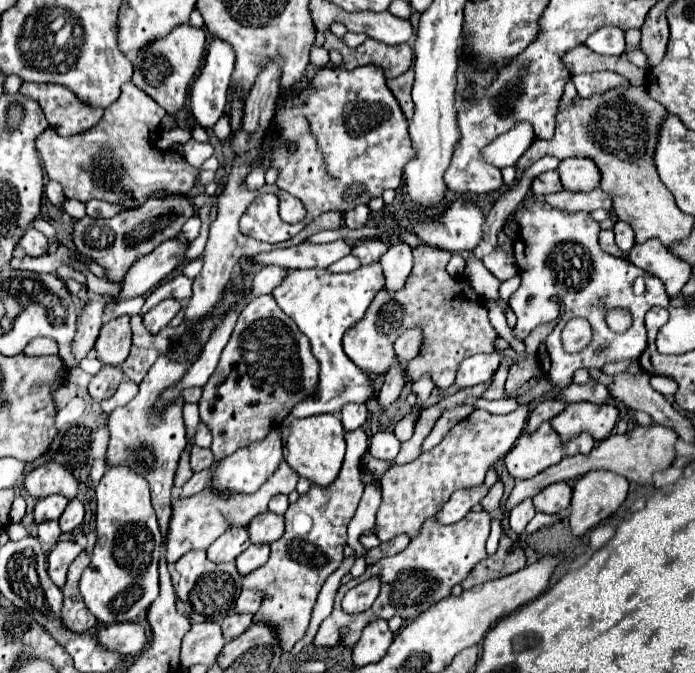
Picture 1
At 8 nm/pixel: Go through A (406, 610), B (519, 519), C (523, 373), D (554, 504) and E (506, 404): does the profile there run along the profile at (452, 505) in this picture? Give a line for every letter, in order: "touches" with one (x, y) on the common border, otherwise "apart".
A: touches (450, 523)
B: apart
C: apart
D: apart
E: apart

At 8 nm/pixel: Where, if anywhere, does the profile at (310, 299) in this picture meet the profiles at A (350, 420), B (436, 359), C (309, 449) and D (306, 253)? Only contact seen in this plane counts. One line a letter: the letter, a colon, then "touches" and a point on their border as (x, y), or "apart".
A: touches (350, 402)
B: touches (350, 327)
C: touches (314, 415)
D: touches (307, 268)

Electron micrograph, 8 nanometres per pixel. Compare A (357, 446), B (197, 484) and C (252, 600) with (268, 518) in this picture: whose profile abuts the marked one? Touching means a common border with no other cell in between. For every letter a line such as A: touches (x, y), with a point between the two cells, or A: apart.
A: touches (284, 530)
B: apart
C: apart

